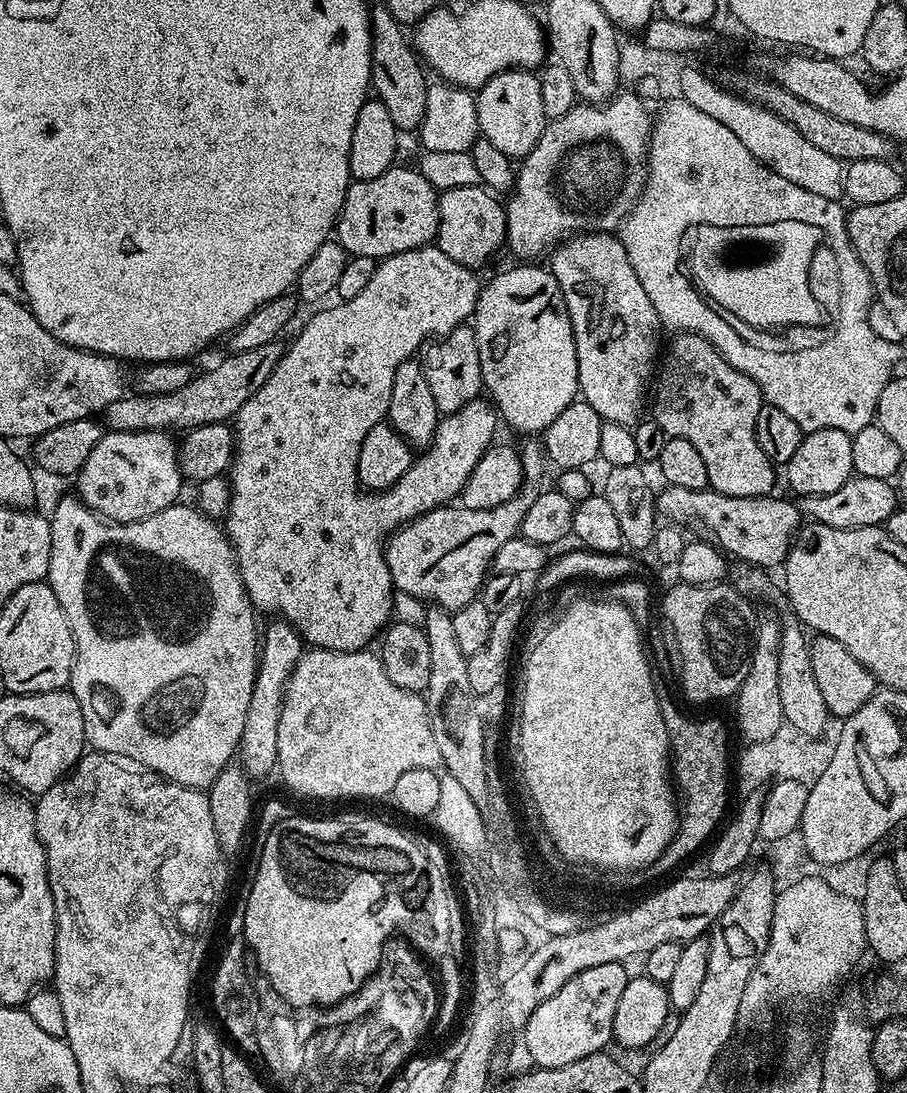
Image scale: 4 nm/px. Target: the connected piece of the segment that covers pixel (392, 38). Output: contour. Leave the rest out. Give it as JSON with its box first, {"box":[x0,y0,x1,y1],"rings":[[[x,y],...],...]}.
{"box":[370,6,430,133],"rings":[[[383,6],[373,7],[370,12],[372,25],[372,82],[371,91],[375,99],[386,106],[394,126],[401,133],[415,133],[426,114],[426,98],[430,85],[429,78],[424,77],[425,65],[422,63],[415,47],[404,37],[405,29]]]}

